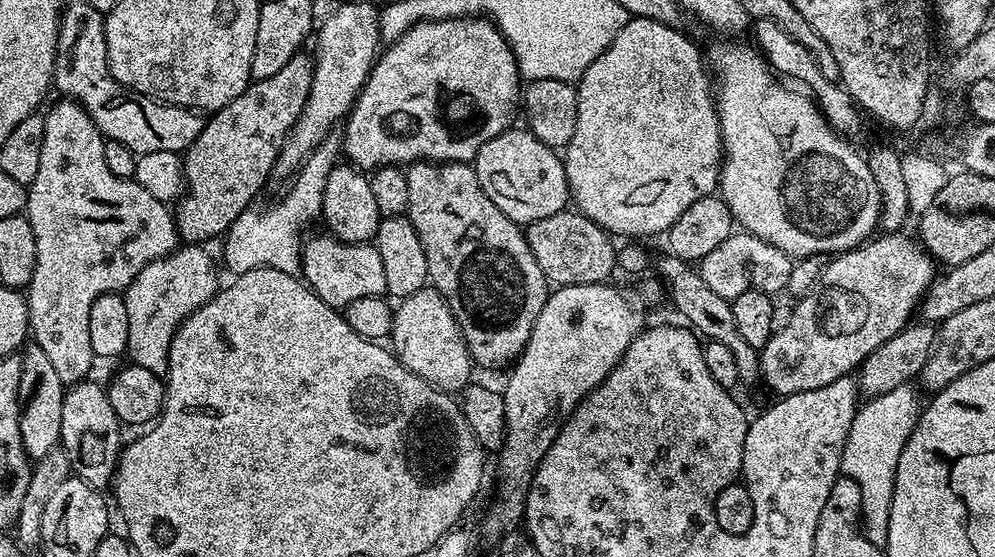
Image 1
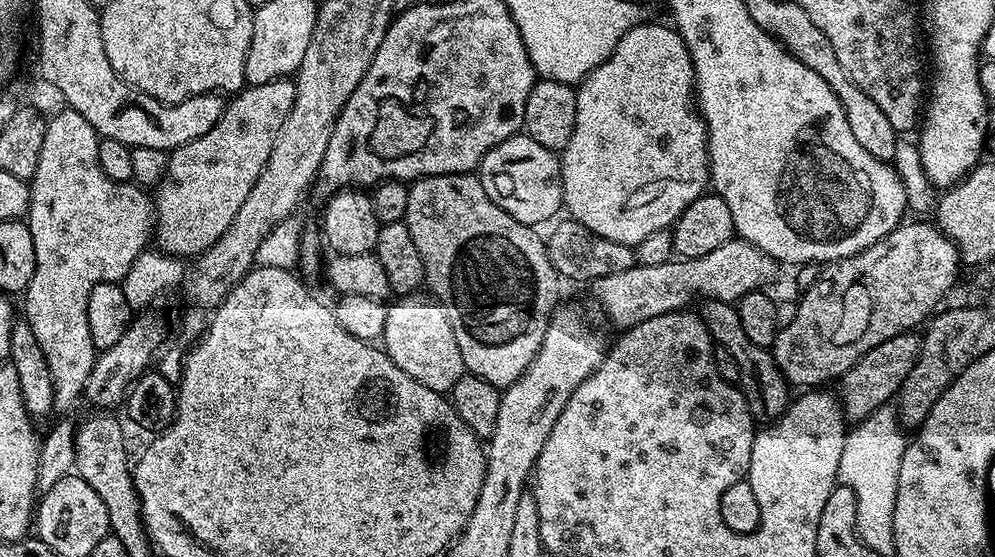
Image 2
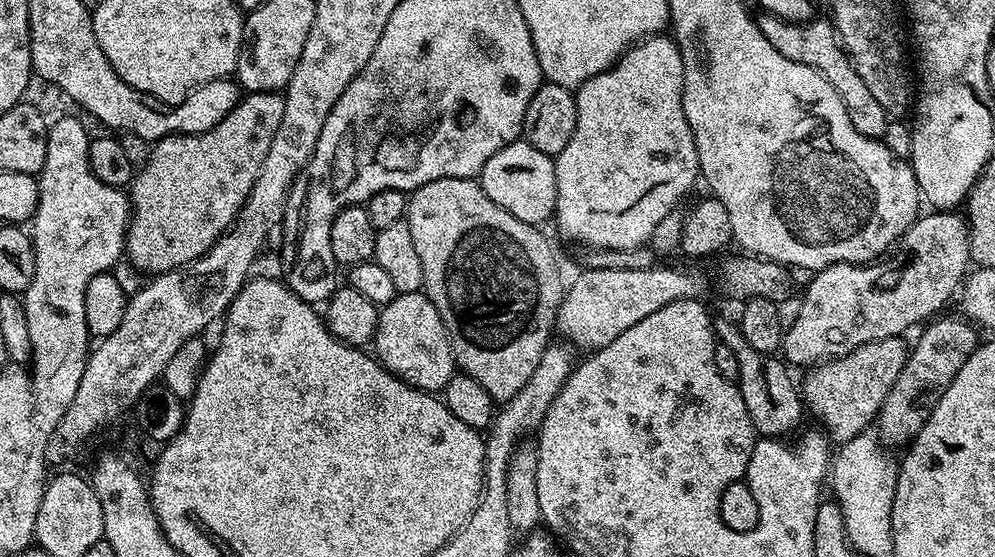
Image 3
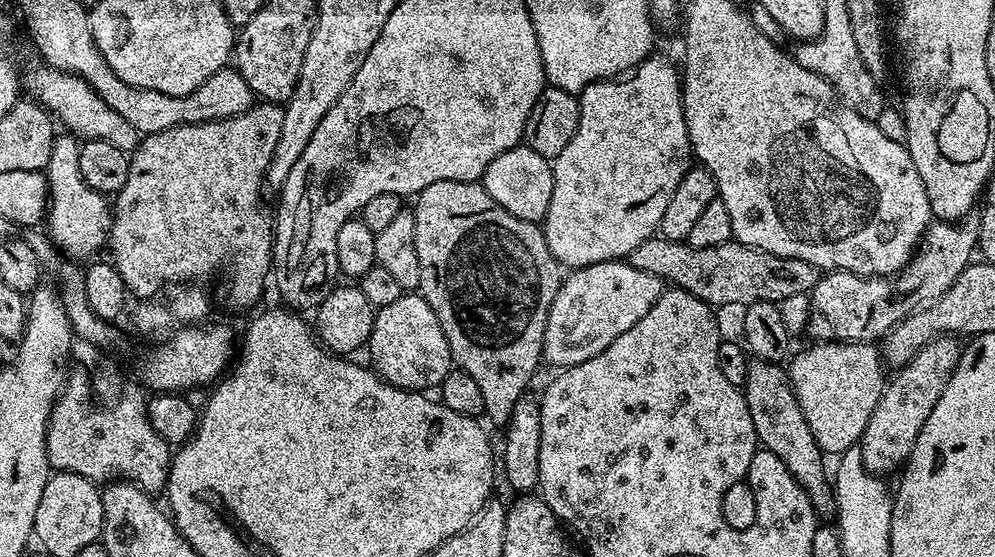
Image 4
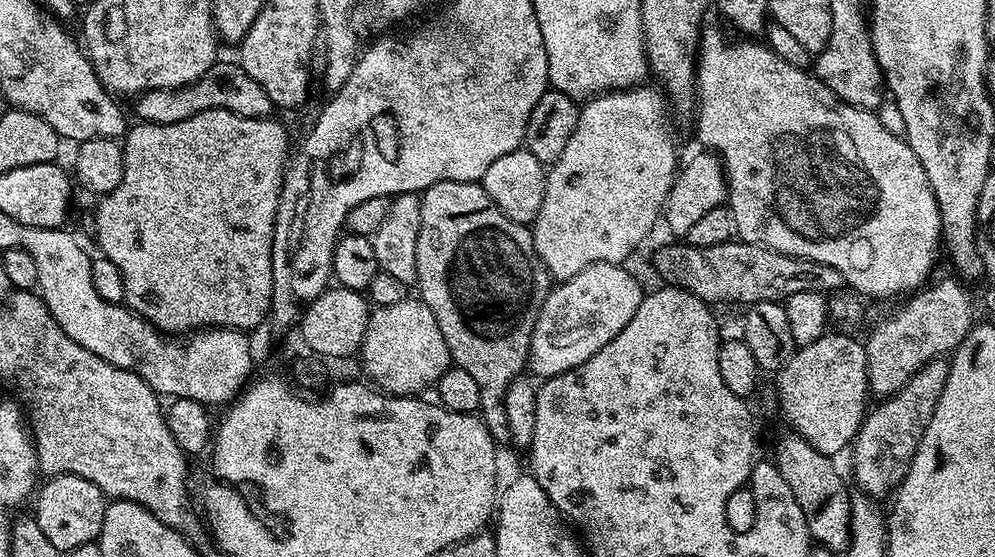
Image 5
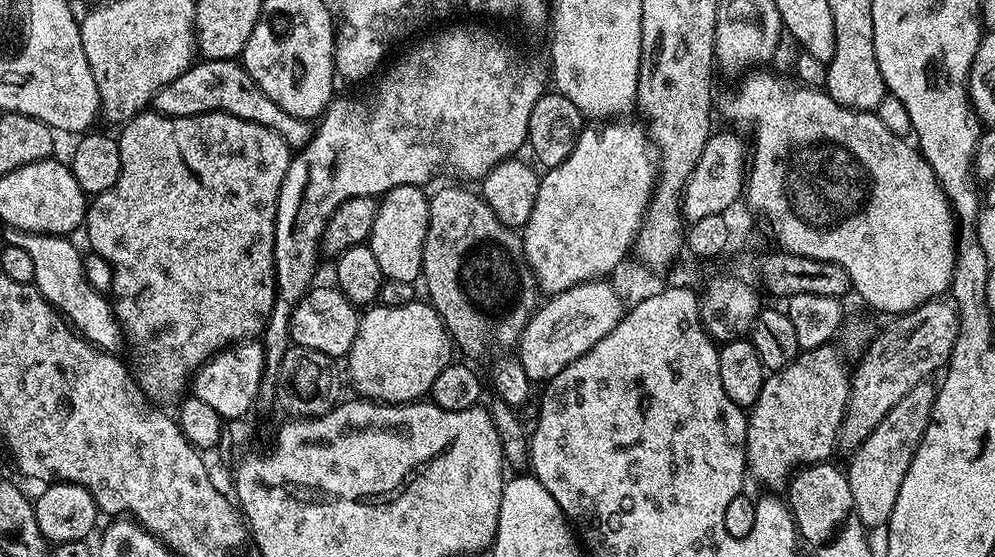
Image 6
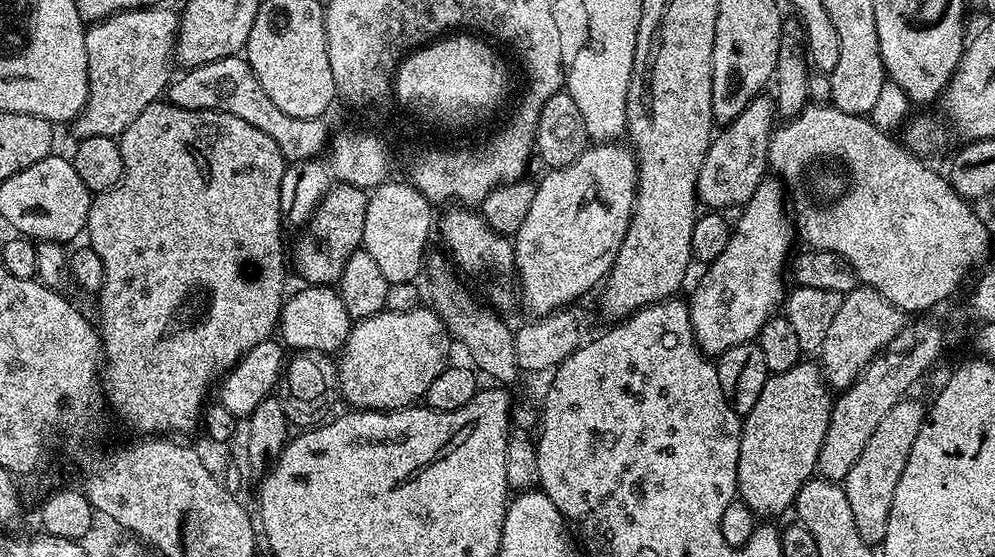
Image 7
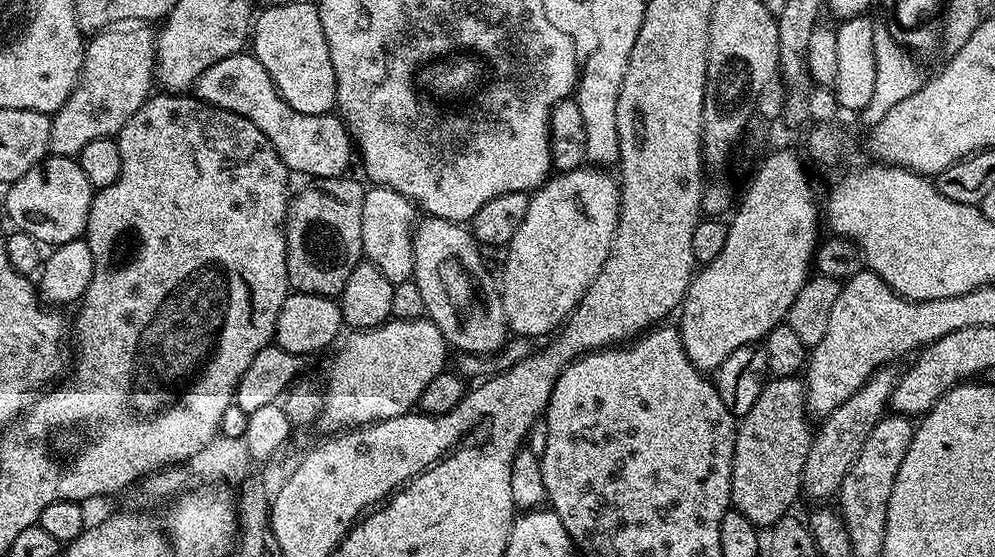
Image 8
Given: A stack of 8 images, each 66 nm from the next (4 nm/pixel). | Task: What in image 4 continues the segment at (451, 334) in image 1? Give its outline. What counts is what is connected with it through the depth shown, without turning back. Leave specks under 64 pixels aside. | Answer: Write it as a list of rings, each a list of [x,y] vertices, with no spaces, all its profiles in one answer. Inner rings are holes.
[[[402,294],[398,302],[376,308],[375,314],[366,352],[372,355],[370,364],[380,379],[393,384],[395,388],[429,390],[428,388],[435,389],[439,386],[446,374],[453,371],[446,334],[442,334],[442,326],[423,296]]]

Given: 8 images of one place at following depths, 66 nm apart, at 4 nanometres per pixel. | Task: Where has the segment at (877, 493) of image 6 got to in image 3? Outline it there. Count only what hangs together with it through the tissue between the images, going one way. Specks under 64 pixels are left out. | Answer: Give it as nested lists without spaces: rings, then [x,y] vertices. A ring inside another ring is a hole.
[[[959,315],[943,316],[933,319],[923,329],[925,332],[921,334],[920,341],[911,345],[908,361],[902,366],[902,374],[894,378],[894,386],[890,386],[890,394],[886,394],[886,402],[880,408],[878,417],[878,435],[885,445],[904,446],[919,434],[922,426],[926,426],[926,418],[930,418],[938,398],[946,394],[946,386],[954,382],[954,374],[962,370],[966,358],[970,358],[970,354],[976,349],[977,325]]]

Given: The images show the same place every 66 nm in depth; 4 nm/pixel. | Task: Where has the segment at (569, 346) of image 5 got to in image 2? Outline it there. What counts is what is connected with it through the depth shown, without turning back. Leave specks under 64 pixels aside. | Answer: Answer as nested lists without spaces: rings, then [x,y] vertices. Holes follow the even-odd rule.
[[[733,238],[722,242],[718,250],[702,254],[702,258],[673,258],[664,265],[634,266],[622,274],[606,274],[606,278],[593,280],[590,288],[596,295],[601,310],[608,315],[609,322],[616,330],[627,330],[646,322],[646,318],[654,318],[667,312],[679,312],[685,306],[691,305],[688,303],[695,296],[730,304],[738,302],[746,294],[767,289],[767,284],[777,279],[778,270],[770,270],[762,262],[764,259],[754,258],[750,242]]]

